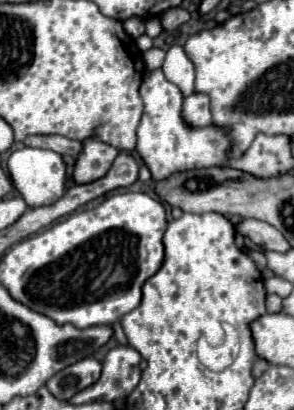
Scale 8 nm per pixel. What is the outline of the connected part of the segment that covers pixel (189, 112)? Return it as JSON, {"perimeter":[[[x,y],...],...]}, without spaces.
{"perimeter":[[[193,92],[183,102],[183,118],[191,126],[207,126],[211,124],[211,110],[209,110],[209,98],[207,94]]]}

